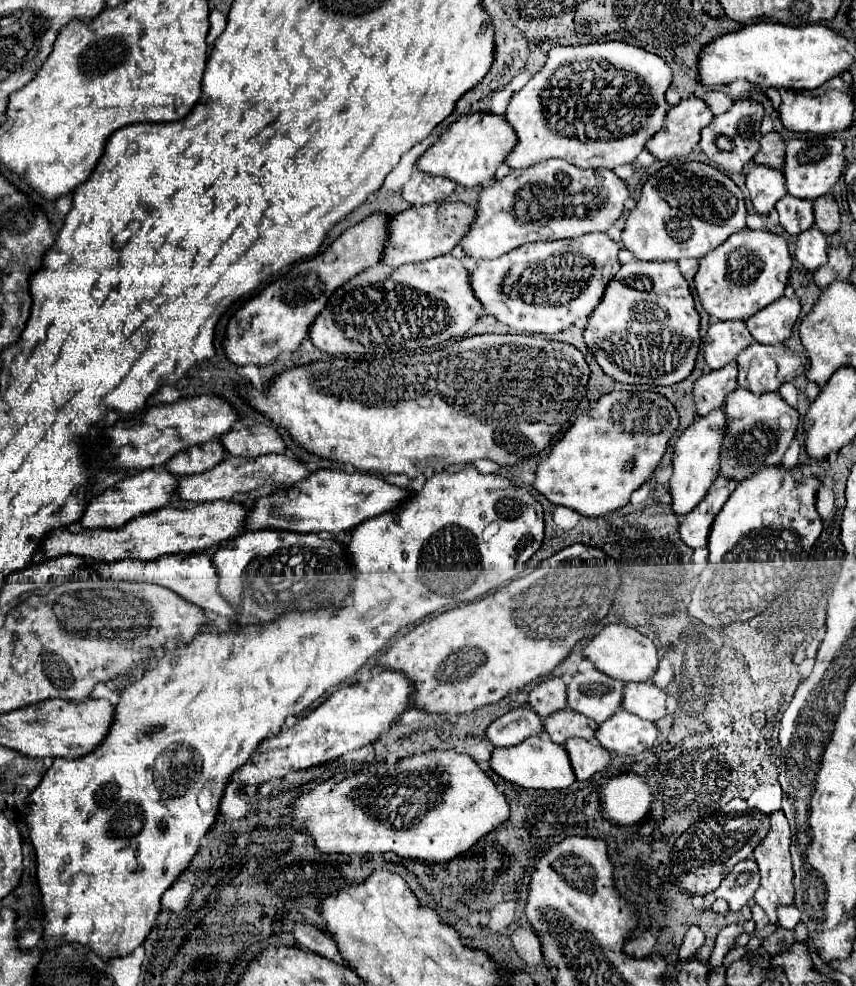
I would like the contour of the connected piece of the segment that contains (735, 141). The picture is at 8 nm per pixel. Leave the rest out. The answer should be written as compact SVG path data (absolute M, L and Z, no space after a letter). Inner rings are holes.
M744 98L734 102L734 106L716 116L706 128L702 128L702 140L700 140L700 148L702 152L724 172L742 172L742 168L752 162L752 158L758 154L760 148L760 140L762 140L762 132L760 132L760 124L764 118L764 106L758 100L752 98ZM724 136L726 140L730 140L728 148L720 148L718 146L718 138Z

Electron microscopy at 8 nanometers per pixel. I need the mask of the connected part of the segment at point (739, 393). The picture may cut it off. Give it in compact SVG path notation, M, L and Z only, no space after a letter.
M736 388L724 404L728 418L728 432L722 442L722 466L720 476L734 480L744 480L764 466L776 466L782 462L790 440L796 434L800 414L796 408L788 406L778 392L754 394L748 388Z

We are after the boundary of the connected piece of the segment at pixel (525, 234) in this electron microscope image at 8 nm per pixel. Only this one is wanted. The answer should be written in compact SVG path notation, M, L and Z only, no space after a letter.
M544 160L534 164L532 168L512 170L506 178L496 180L494 186L484 188L480 192L478 202L478 216L470 226L468 234L462 238L460 246L474 258L498 258L526 242L544 242L544 240L564 240L564 238L578 238L590 232L606 232L622 214L624 202L630 198L628 184L618 178L612 170L584 170L578 166L568 164L566 160Z

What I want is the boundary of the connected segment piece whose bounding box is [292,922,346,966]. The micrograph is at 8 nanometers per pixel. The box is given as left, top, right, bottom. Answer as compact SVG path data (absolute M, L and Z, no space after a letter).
M294 922L292 924L292 936L296 940L296 944L300 944L304 950L322 954L324 958L330 958L342 966L346 966L346 962L340 958L338 948L334 944L332 938L324 936L322 932L318 932L312 924L304 924L304 922Z

